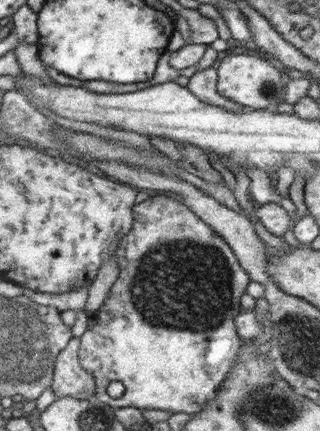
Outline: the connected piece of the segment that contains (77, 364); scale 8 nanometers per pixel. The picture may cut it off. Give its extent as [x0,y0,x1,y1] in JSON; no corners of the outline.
[53,337,96,400]

